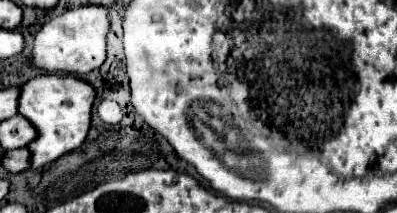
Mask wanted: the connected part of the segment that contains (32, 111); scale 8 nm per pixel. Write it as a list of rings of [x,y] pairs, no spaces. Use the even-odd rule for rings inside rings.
[[[42,73],[30,79],[20,87],[18,113],[26,117],[36,127],[36,139],[28,143],[28,151],[32,153],[32,167],[44,167],[64,153],[78,149],[86,133],[90,129],[90,111],[94,103],[94,87],[74,75],[58,75],[58,73]]]

